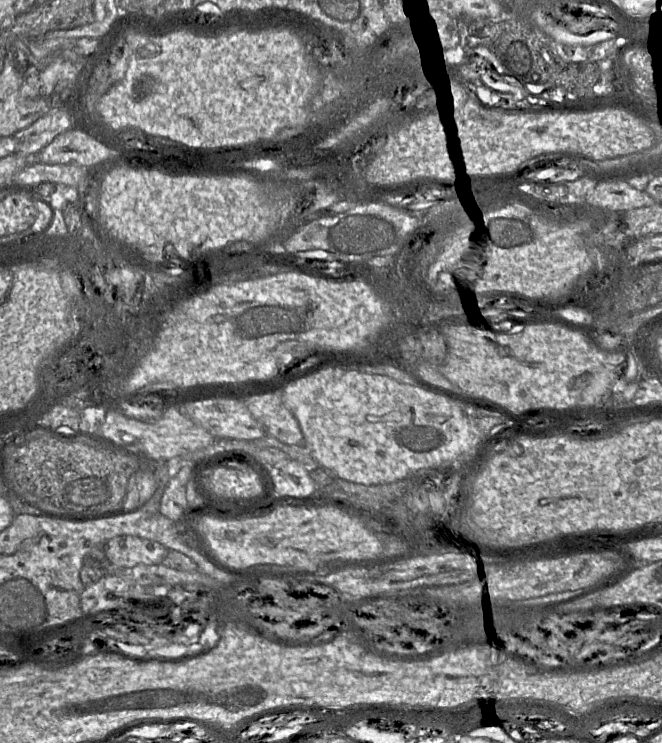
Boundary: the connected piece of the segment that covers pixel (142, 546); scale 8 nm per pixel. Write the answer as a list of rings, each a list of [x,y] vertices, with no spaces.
[[[133,535],[116,536],[91,550],[81,568],[80,579],[86,587],[118,570],[138,564],[161,564],[167,551],[165,546],[155,541]]]

